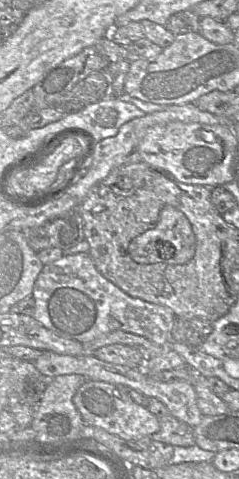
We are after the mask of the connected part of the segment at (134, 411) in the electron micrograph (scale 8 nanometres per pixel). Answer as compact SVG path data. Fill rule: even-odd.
M87 380L76 391L73 403L86 424L100 427L125 440L150 437L160 429L159 418L148 408L134 402L125 392L127 386Z

